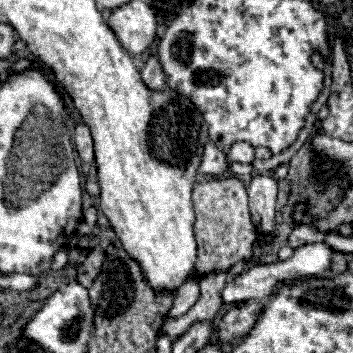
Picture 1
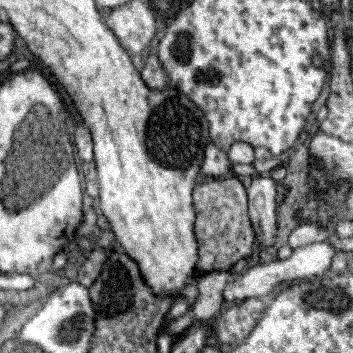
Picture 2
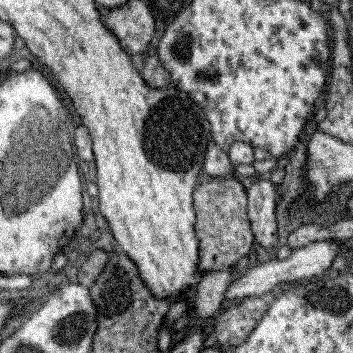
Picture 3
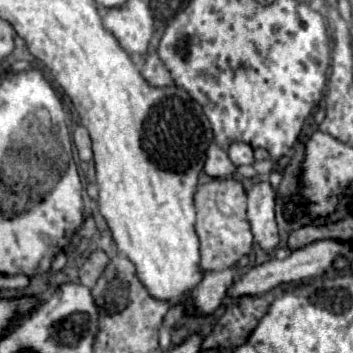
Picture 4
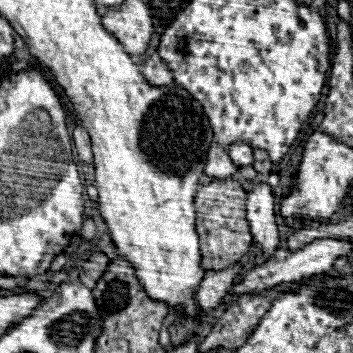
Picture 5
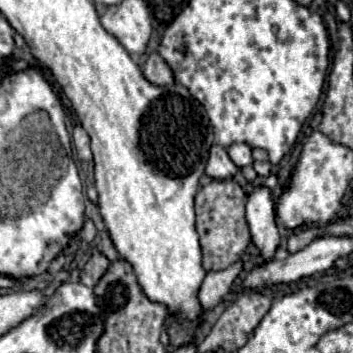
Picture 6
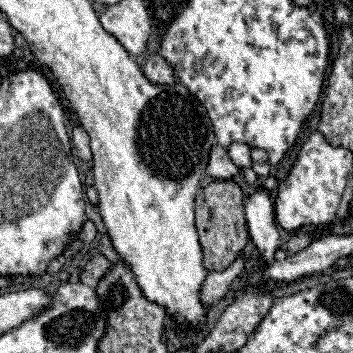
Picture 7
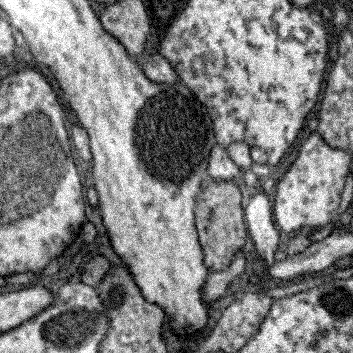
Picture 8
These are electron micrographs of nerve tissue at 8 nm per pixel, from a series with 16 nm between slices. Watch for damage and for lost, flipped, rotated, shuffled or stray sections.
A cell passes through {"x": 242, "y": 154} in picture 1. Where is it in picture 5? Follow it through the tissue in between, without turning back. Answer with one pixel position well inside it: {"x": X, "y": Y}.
{"x": 242, "y": 154}

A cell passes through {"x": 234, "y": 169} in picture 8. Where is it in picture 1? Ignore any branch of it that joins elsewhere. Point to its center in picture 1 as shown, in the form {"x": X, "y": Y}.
{"x": 214, "y": 163}

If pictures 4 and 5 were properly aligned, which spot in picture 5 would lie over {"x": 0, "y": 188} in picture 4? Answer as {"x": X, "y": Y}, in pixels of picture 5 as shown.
{"x": 0, "y": 188}

